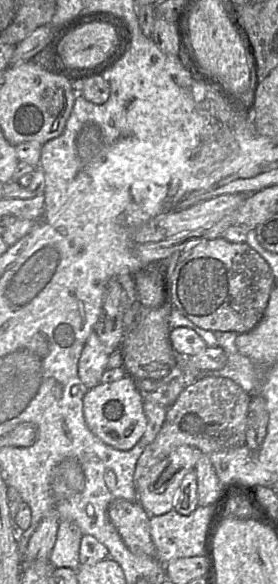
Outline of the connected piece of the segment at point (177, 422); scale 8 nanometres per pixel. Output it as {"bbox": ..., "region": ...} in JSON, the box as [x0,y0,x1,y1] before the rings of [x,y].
{"bbox":[134,377,250,501],"region":[[[206,377],[188,385],[173,405],[168,408],[165,422],[156,438],[146,446],[134,471],[134,488],[137,501],[137,484],[155,464],[165,459],[178,447],[187,445],[198,448],[203,454],[224,451],[246,444],[247,414],[250,396],[237,383],[225,377]]]}

